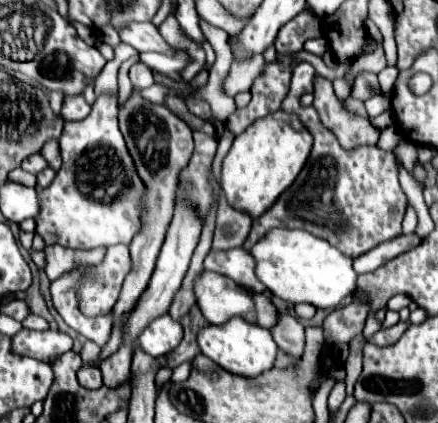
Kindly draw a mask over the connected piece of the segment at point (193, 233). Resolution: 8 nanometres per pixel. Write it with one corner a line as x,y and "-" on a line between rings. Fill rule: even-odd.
191,202
177,204
171,226
169,226
165,242
163,242
163,248
161,248
159,258
157,258
155,270
151,274
151,280
149,280
143,296
139,296
135,308
131,312
127,312
127,316
123,316
119,320
119,324
113,324
113,330
111,330
111,336
109,336
107,344
101,348
99,362
109,358
111,354
115,354
115,350
119,350
121,344
131,346
139,338
139,332
143,332
143,328
147,328
147,324
151,324
157,316
163,316
163,314
169,312
173,296
181,288
181,282
183,282
183,278
185,278
185,274
189,270
189,262
191,262
193,250
195,250
195,246
199,242
199,236
201,236
201,220
197,218
193,204

